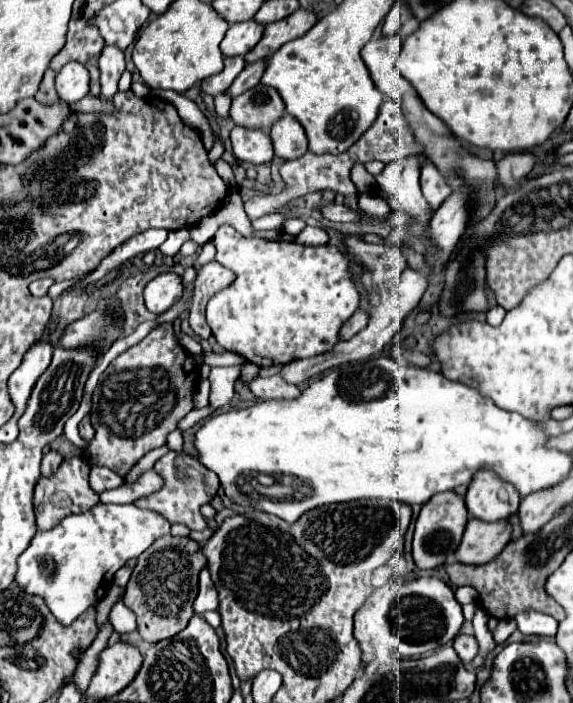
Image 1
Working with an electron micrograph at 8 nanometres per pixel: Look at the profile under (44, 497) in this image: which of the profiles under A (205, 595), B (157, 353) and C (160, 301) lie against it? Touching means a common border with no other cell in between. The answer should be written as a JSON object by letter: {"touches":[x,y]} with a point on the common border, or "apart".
{"A":"apart","B":{"touches":[85,461]},"C":"apart"}

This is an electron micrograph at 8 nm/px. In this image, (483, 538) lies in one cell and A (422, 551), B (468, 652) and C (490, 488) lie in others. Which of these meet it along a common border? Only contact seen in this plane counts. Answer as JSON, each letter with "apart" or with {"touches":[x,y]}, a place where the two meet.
{"A":{"touches":[461,537]},"B":"apart","C":{"touches":[486,521]}}

